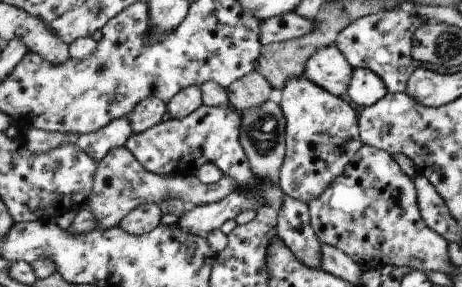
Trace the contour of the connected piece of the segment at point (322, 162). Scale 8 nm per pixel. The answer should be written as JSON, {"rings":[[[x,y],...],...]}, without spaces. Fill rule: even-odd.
{"rings":[[[303,76],[291,78],[285,84],[280,104],[287,120],[286,158],[280,186],[286,196],[306,204],[317,198],[343,172],[361,146],[357,136],[358,119],[345,100],[339,100]]]}

